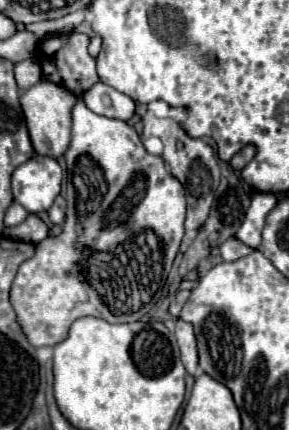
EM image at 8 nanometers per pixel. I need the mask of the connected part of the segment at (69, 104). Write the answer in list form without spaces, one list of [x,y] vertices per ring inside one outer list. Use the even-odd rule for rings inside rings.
[[[43,79],[35,83],[33,87],[29,87],[27,91],[23,91],[19,101],[25,113],[27,129],[29,129],[35,151],[39,155],[49,155],[55,159],[61,157],[71,143],[71,109],[75,105],[75,95],[67,91],[65,87],[59,87],[57,83]]]

